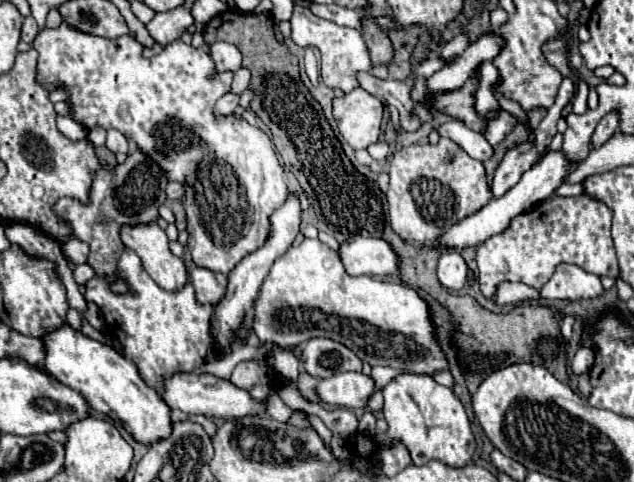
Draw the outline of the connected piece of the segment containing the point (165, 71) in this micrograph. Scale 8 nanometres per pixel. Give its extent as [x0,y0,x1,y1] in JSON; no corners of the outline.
[32,24,284,274]

